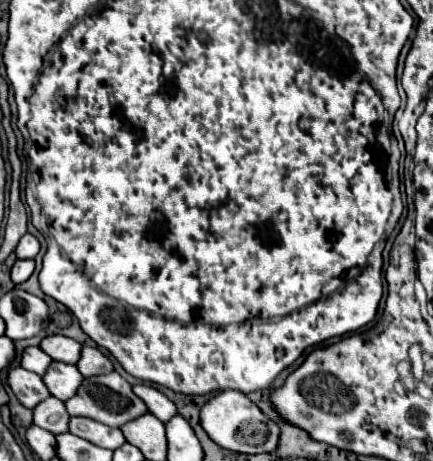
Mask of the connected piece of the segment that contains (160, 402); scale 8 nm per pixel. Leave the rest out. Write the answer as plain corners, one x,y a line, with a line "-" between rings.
137,384
137,386
133,386
133,392
147,404
147,410
153,416
157,416
161,422
167,422
177,414
175,404
167,396
163,396
159,390
155,390
147,384

